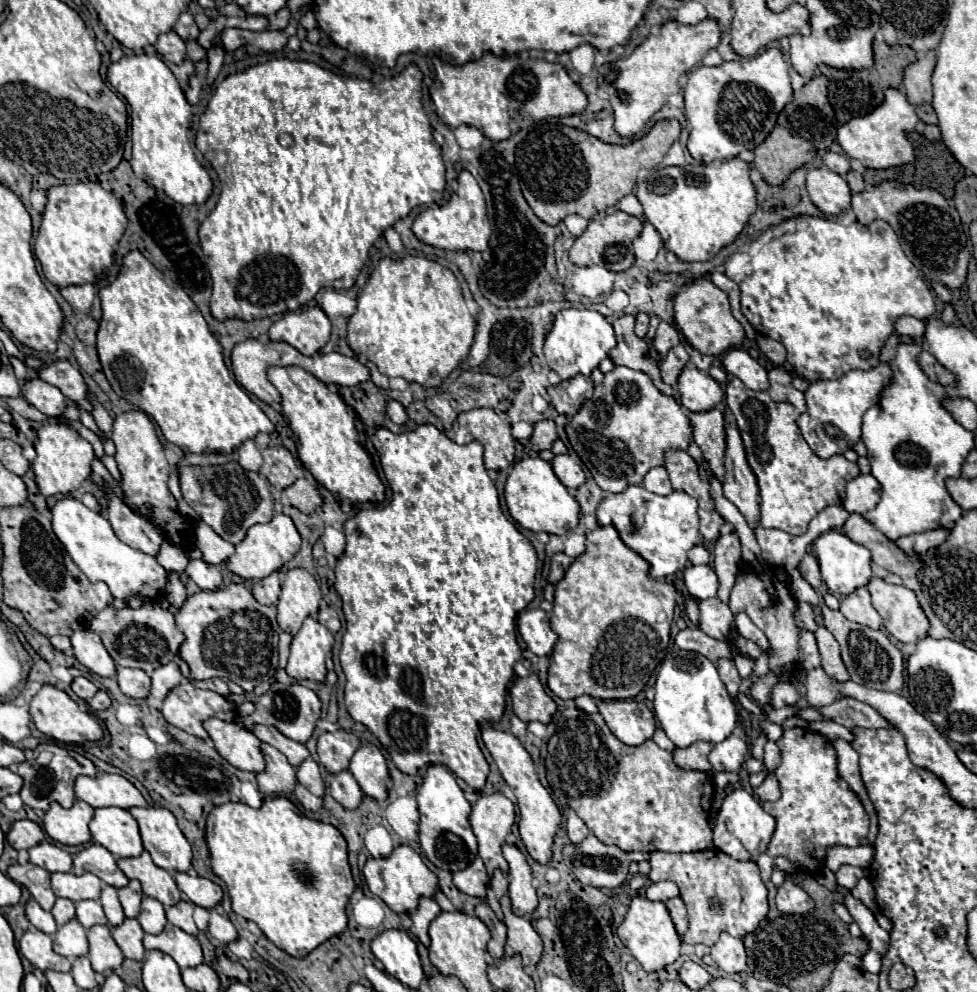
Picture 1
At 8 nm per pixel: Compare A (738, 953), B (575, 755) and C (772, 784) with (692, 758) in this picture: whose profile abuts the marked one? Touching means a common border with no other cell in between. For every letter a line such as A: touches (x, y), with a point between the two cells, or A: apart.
A: apart
B: touches (688, 769)
C: apart

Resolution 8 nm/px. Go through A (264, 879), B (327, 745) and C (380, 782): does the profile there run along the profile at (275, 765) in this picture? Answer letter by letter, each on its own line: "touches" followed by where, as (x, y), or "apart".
A: touches (276, 794)
B: apart
C: apart

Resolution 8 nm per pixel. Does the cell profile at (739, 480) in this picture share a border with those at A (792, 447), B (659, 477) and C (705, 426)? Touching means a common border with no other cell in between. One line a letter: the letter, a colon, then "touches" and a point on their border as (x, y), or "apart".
A: touches (748, 463)
B: apart
C: touches (726, 445)

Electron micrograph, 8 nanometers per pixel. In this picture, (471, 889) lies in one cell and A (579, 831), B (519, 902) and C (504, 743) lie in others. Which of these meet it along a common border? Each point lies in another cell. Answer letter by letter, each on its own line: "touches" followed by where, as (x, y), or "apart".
A: apart
B: apart
C: apart

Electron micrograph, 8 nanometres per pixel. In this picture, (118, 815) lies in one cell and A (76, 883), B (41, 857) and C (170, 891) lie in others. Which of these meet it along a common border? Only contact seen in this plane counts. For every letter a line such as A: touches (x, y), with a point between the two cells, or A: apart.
A: apart
B: apart
C: touches (131, 856)

